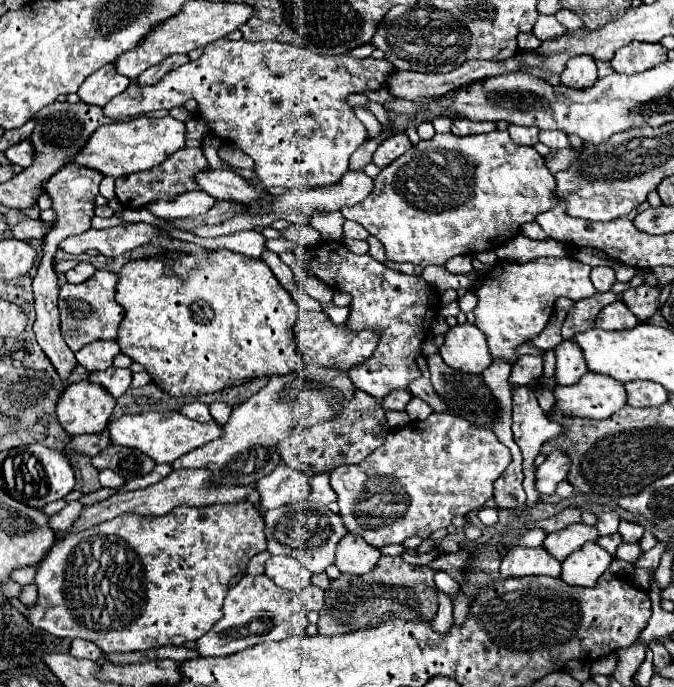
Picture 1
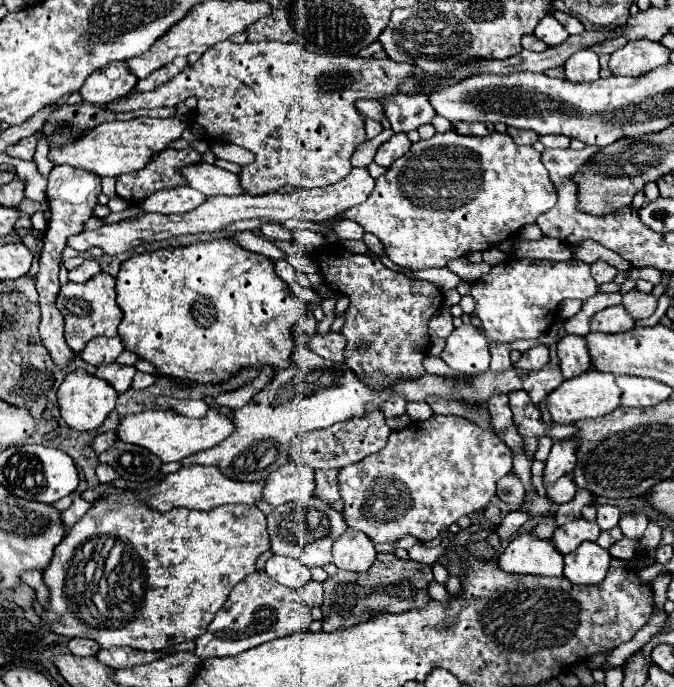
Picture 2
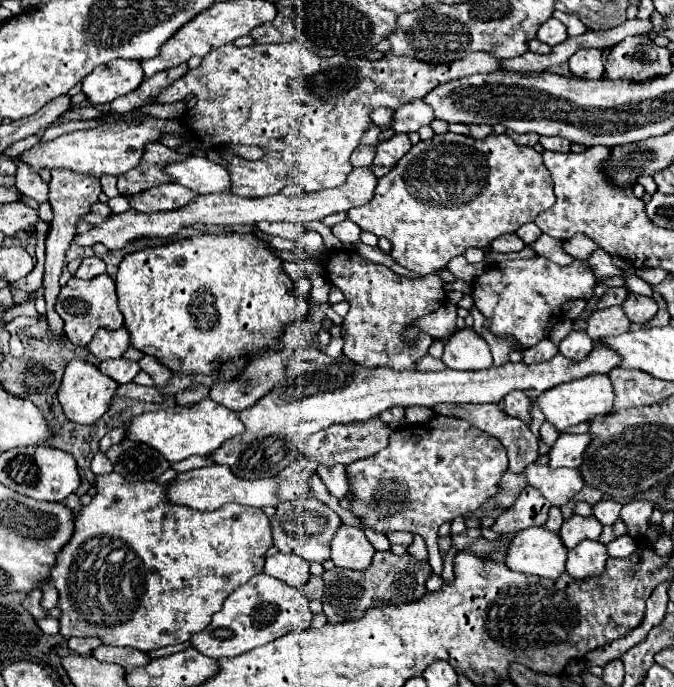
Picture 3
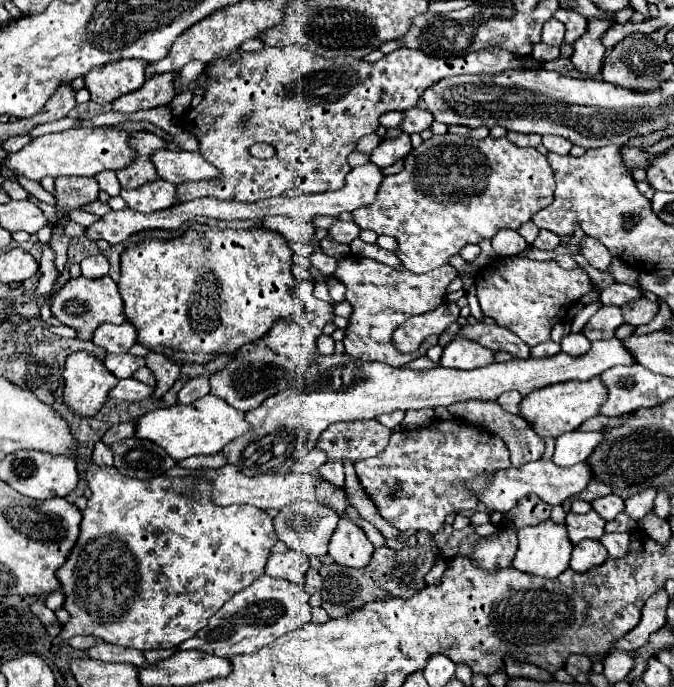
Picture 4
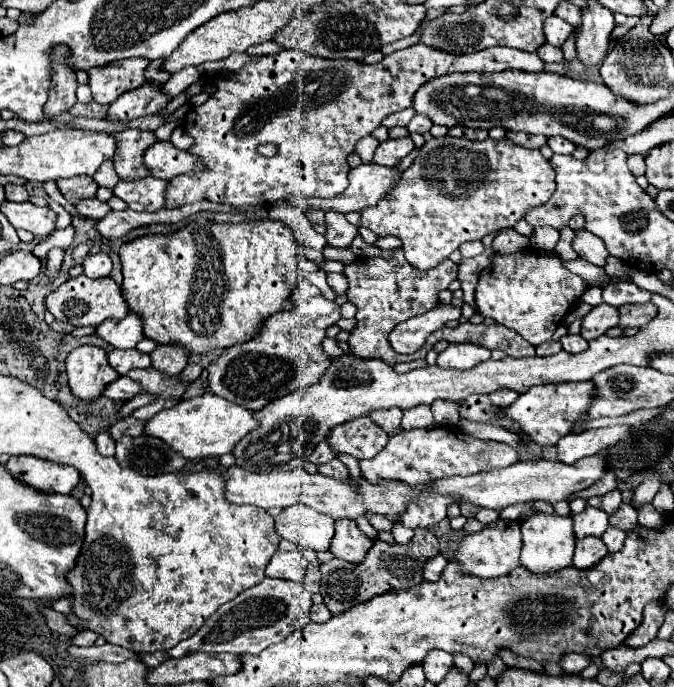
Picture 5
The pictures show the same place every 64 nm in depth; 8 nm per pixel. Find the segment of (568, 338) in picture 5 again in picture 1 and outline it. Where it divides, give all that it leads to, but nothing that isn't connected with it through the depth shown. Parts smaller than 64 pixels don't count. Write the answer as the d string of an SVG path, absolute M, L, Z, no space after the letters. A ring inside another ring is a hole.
M564 340L556 348L556 384L568 386L574 384L578 378L582 378L588 368L584 364L584 352L580 352L580 346L574 340Z

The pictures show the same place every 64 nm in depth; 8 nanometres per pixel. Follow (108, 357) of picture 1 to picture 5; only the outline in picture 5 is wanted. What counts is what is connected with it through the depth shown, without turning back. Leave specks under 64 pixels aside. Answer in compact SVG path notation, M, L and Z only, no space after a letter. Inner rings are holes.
M128 312L128 316L118 322L104 320L96 328L96 334L110 342L114 348L134 348L144 338L144 322L138 314Z

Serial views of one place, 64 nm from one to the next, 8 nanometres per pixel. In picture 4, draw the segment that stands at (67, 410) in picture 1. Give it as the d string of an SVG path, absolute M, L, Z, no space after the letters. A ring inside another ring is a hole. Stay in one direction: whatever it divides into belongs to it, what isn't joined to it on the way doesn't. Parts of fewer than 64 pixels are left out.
M78 350L74 354L70 354L66 358L66 368L64 368L64 400L66 404L80 416L94 416L102 404L108 398L108 390L116 386L118 378L112 376L110 372L106 372L108 368L104 368L104 362L100 358L96 358L92 352L86 350Z

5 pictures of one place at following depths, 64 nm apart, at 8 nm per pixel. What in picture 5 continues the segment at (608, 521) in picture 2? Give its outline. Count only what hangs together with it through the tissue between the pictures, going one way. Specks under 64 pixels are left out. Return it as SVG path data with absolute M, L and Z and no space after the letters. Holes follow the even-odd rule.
M612 490L612 492L604 494L604 496L588 498L588 504L590 504L590 506L602 508L602 510L604 510L604 512L608 512L608 514L616 512L616 510L618 510L618 506L620 506L620 502L622 502L622 498L620 498L620 492L618 492L618 490Z

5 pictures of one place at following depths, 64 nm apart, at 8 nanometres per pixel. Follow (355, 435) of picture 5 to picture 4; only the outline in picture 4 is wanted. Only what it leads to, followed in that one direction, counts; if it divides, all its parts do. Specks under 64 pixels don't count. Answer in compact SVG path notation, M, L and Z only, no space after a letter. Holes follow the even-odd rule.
M352 420L352 422L340 422L340 424L332 424L332 428L328 428L326 432L322 432L320 440L316 446L320 446L326 454L328 460L364 460L364 458L372 458L378 452L382 452L388 446L390 440L390 430L386 426L382 426L378 420Z

